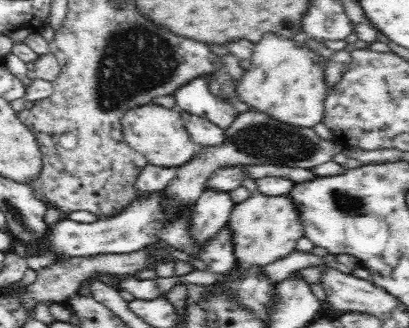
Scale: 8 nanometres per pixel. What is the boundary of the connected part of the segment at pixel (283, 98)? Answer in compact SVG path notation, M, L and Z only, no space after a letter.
M267 32L261 36L261 40L252 47L252 55L249 58L249 68L244 70L237 86L240 101L247 104L253 110L267 112L285 123L301 125L302 127L313 127L322 122L325 113L325 102L329 94L329 83L325 77L325 56L317 54L317 49L309 48L305 44L299 44L291 38L277 36L273 32Z

